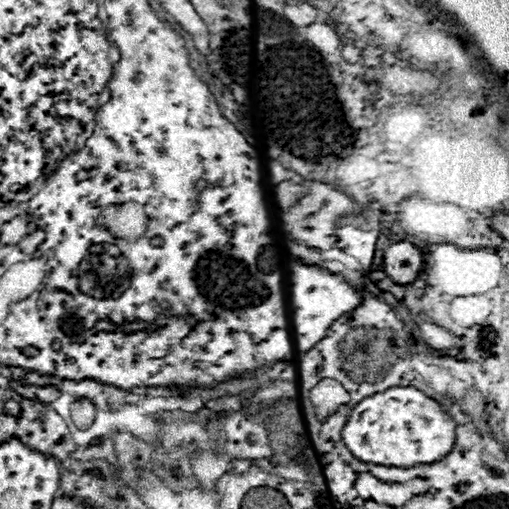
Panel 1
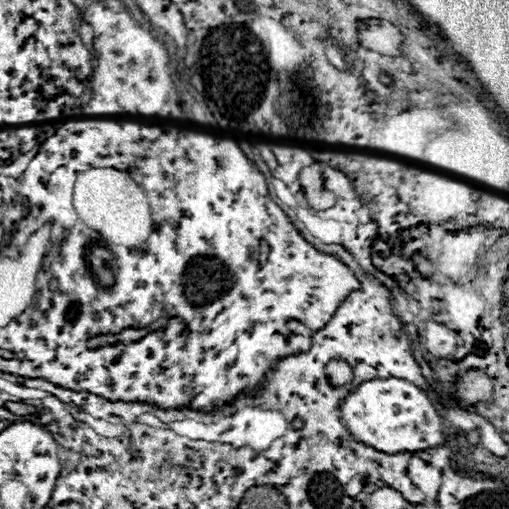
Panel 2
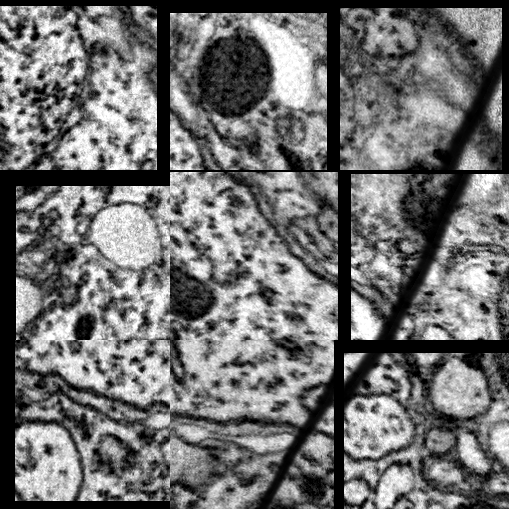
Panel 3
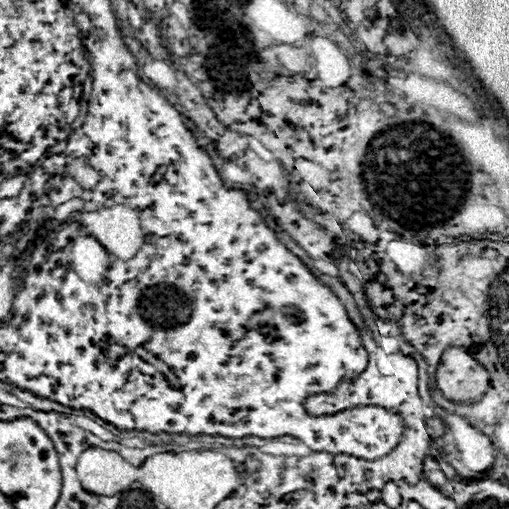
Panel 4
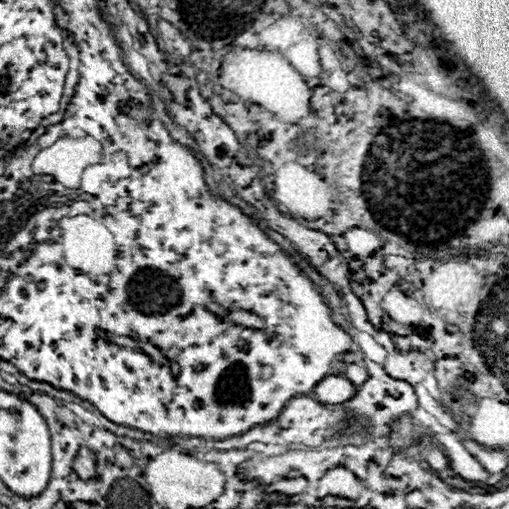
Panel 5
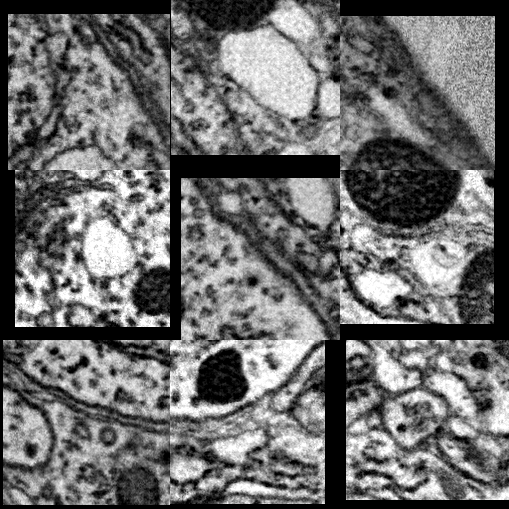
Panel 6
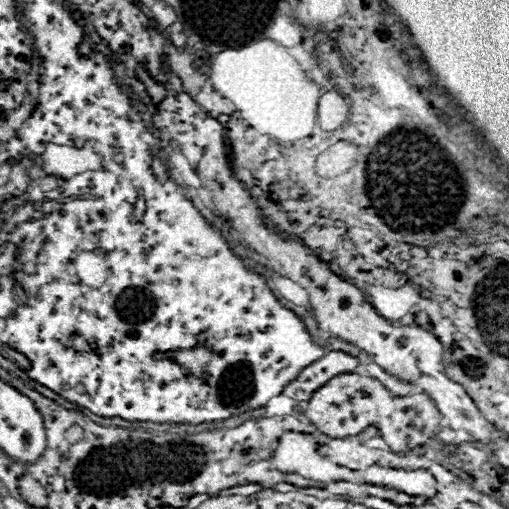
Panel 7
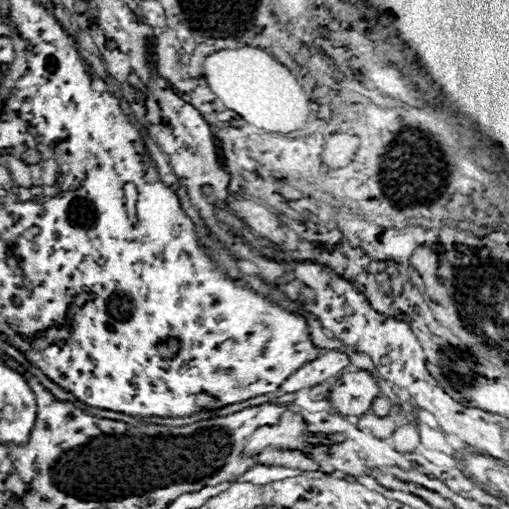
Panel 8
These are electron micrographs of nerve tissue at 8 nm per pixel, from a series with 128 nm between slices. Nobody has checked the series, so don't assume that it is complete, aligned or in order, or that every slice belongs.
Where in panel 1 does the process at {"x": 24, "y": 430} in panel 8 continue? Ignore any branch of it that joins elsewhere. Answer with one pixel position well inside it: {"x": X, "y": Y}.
{"x": 16, "y": 467}

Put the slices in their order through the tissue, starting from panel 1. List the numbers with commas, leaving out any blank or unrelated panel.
1, 2, 3, 4, 5, 6, 7, 8

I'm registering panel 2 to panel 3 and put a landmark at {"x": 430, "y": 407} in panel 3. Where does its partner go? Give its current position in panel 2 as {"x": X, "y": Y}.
{"x": 440, "y": 400}

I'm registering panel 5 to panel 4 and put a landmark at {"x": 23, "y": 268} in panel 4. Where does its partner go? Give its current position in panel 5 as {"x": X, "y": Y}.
{"x": 17, "y": 250}

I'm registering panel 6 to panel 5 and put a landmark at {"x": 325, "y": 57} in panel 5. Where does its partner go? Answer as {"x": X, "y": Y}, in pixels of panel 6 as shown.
{"x": 328, "y": 52}

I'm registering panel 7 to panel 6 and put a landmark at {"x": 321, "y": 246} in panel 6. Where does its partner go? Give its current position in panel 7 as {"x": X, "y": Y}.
{"x": 310, "y": 238}

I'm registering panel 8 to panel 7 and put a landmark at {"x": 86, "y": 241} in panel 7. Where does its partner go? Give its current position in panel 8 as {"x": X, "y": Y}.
{"x": 83, "y": 237}

